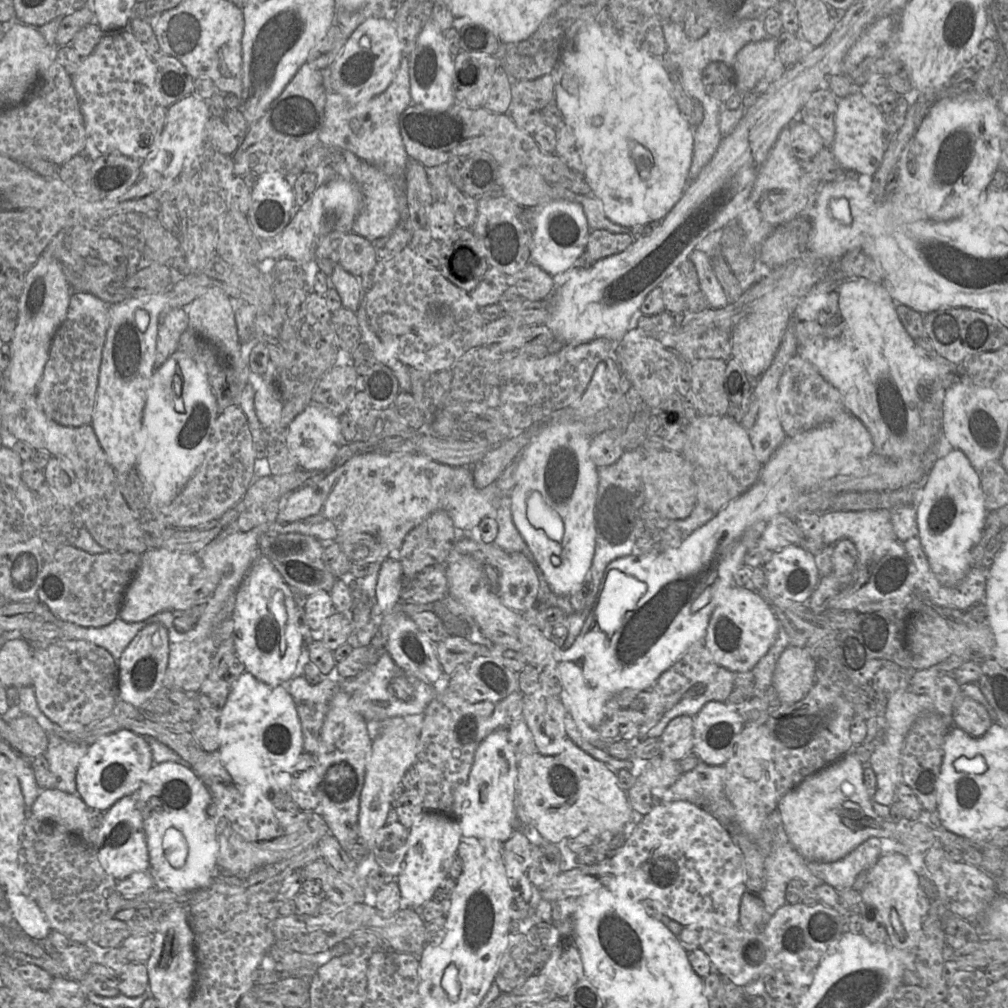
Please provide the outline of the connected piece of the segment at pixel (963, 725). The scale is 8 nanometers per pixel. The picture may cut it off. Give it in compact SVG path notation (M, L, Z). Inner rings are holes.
M961 694L952 714L953 726L973 737L981 737L993 723L987 709L982 704Z

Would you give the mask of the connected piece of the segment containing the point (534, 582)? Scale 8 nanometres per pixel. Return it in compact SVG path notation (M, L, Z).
M522 553L510 554L509 561L500 570L497 595L508 608L522 614L532 608L537 602L539 580L533 564Z

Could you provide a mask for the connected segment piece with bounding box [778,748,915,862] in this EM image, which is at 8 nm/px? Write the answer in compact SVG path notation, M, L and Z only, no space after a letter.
M850 752L828 765L823 770L804 779L778 802L778 812L787 837L792 846L807 860L817 862L834 862L846 856L855 847L871 837L881 840L881 855L887 853L900 853L904 856L915 852L909 852L900 841L900 833L897 826L889 819L880 818L873 810L872 797L867 793L863 779L864 765L853 752Z

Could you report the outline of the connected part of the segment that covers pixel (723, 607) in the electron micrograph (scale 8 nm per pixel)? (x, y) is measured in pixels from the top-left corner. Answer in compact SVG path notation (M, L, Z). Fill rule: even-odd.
M732 586L715 607L703 643L719 667L737 674L755 667L773 644L777 631L777 618L761 595L744 587Z

